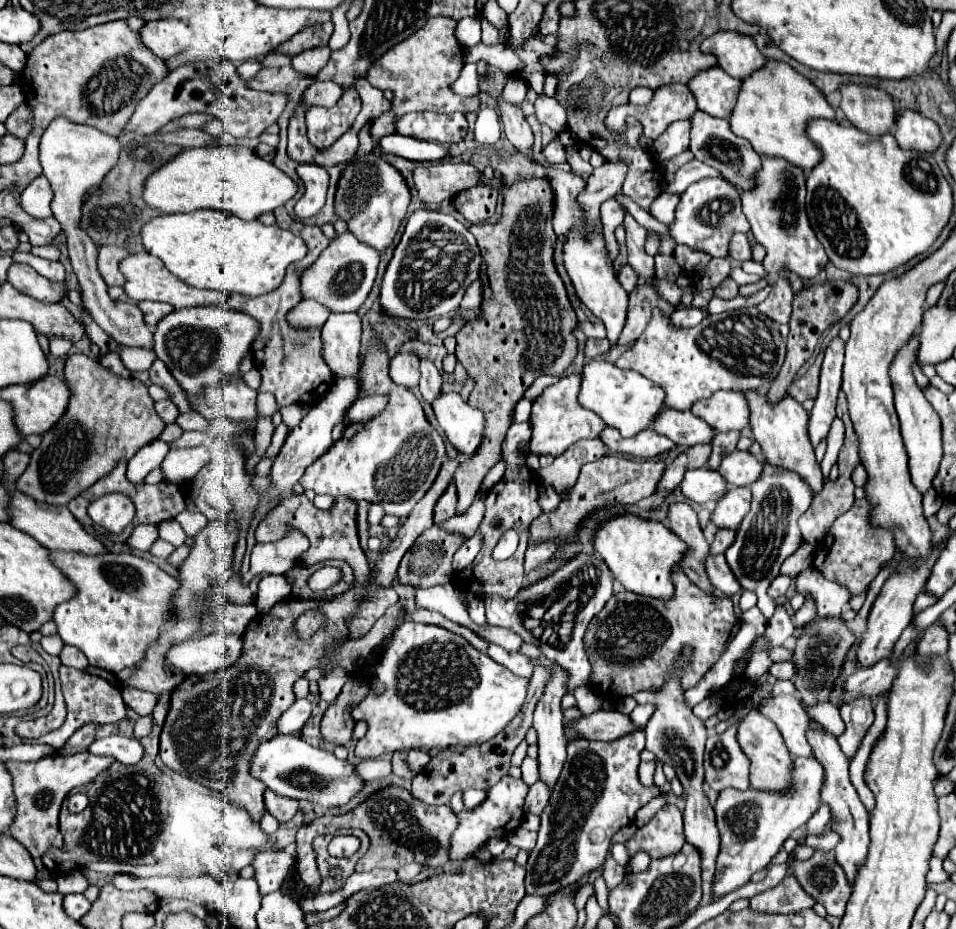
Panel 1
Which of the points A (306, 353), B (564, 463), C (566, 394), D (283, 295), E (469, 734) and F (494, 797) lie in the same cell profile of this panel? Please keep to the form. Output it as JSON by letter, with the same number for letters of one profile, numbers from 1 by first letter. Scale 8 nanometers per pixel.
{"A":1,"B":2,"C":3,"D":1,"E":4,"F":5}

